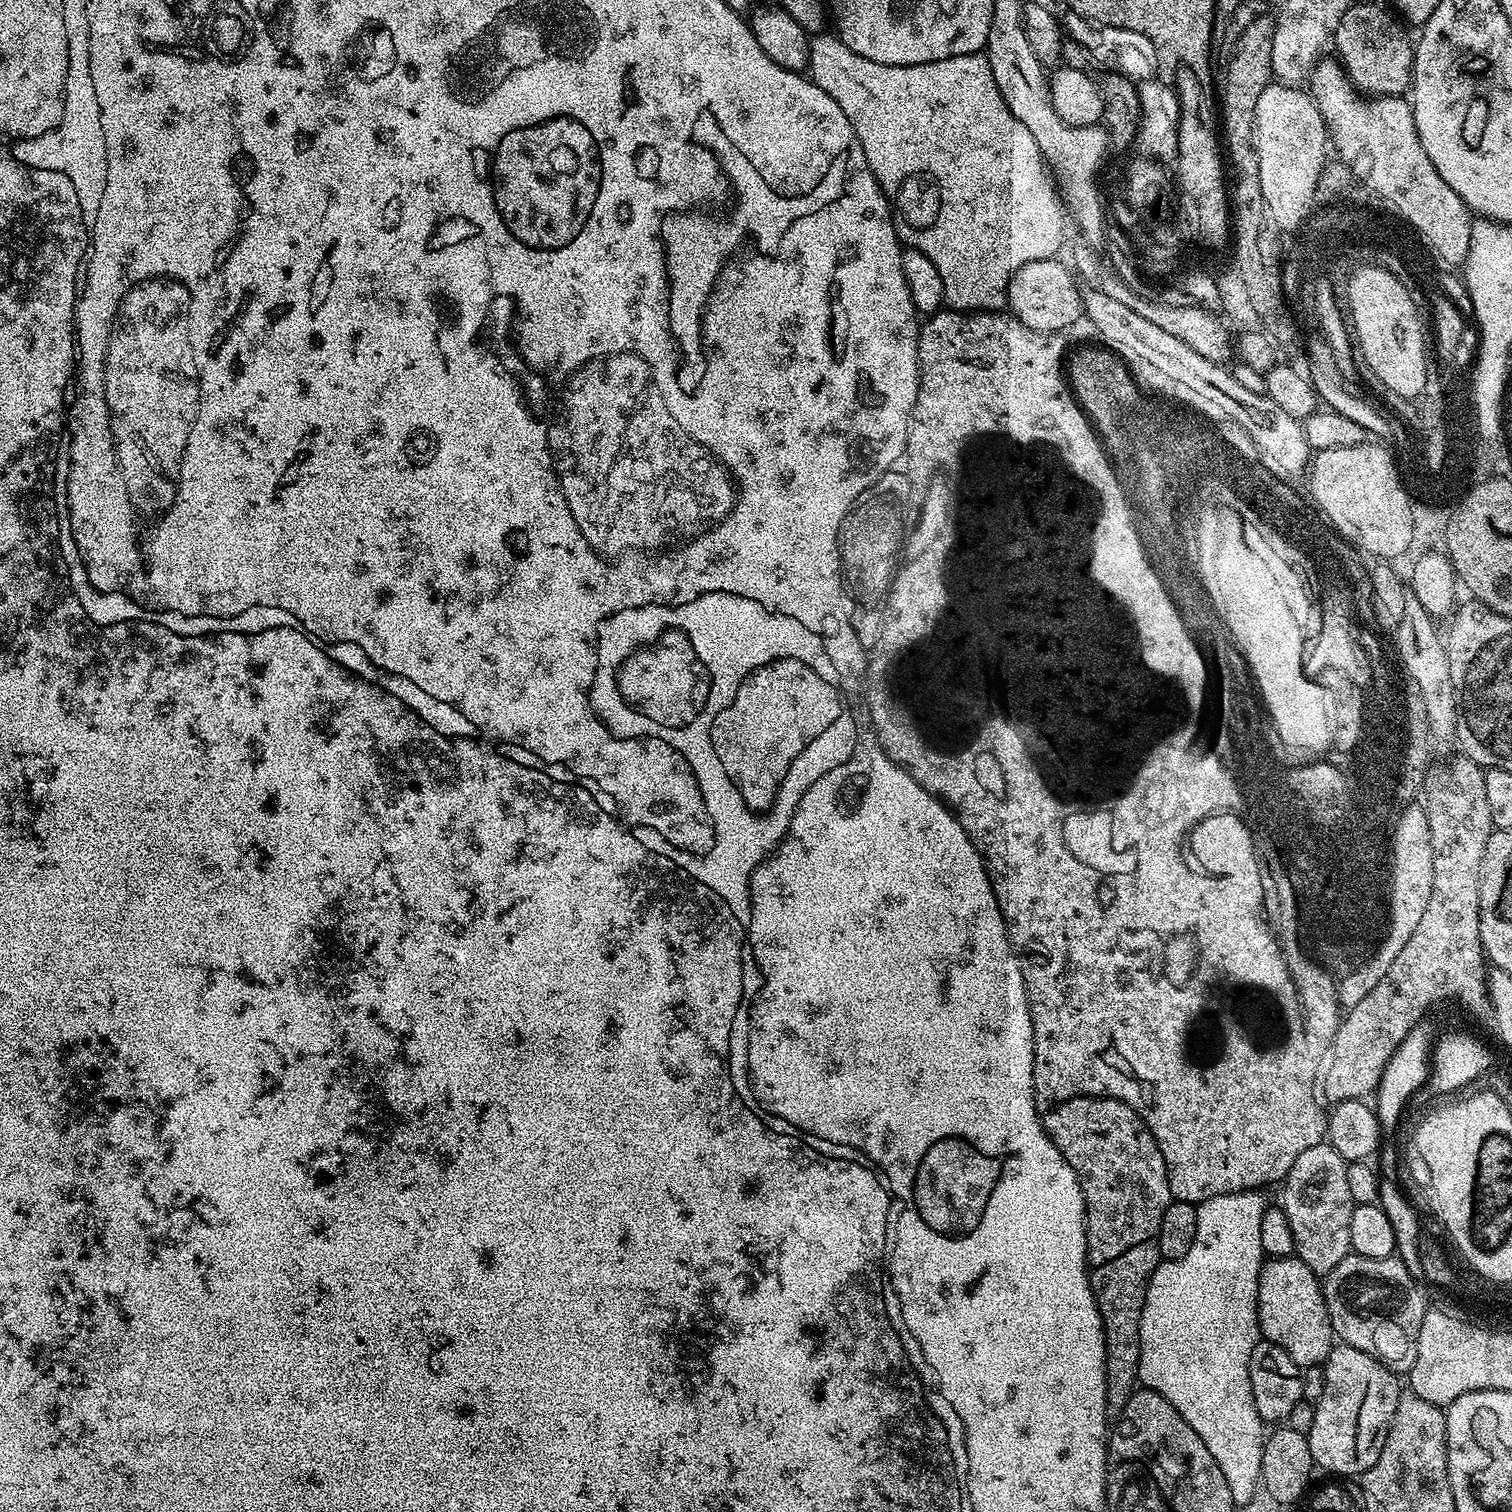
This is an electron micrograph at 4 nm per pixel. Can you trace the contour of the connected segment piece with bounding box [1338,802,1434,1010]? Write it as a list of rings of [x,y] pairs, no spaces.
[[[1412,802],[1403,809],[1404,812],[1396,820],[1390,832],[1390,848],[1392,844],[1392,885],[1386,892],[1386,920],[1388,929],[1376,948],[1372,957],[1365,959],[1351,970],[1343,974],[1344,981],[1338,984],[1339,1002],[1341,1009],[1347,1010],[1358,1006],[1378,982],[1386,978],[1386,974],[1393,964],[1394,958],[1402,951],[1402,946],[1410,942],[1414,930],[1418,930],[1418,922],[1422,919],[1422,913],[1430,902],[1430,890],[1434,886],[1434,858],[1432,857],[1432,839],[1430,838],[1430,826],[1428,825],[1428,814],[1418,803]]]

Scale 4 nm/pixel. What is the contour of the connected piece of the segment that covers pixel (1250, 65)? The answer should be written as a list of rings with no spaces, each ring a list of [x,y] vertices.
[[[1260,14],[1253,18],[1245,29],[1237,35],[1235,45],[1231,49],[1232,57],[1228,60],[1228,69],[1224,72],[1224,104],[1222,100],[1222,140],[1226,145],[1226,156],[1232,159],[1232,168],[1236,171],[1236,189],[1233,187],[1230,192],[1231,207],[1232,211],[1238,213],[1240,216],[1240,236],[1242,240],[1235,240],[1234,242],[1242,242],[1242,250],[1252,250],[1252,260],[1266,260],[1266,264],[1281,264],[1282,263],[1282,254],[1280,254],[1280,248],[1276,245],[1276,235],[1278,235],[1277,229],[1274,227],[1271,219],[1268,215],[1268,208],[1265,206],[1266,198],[1262,198],[1262,178],[1258,174],[1258,154],[1256,153],[1256,147],[1254,146],[1254,109],[1258,107],[1258,97],[1262,94],[1262,90],[1266,90],[1268,85],[1273,83],[1274,77],[1272,74],[1272,63],[1270,62],[1270,54],[1272,53],[1272,47],[1274,46],[1274,20],[1271,15],[1266,16],[1267,14]]]

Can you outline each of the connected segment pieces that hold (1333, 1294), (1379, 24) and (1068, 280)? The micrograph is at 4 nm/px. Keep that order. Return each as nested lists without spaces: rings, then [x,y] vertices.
[[[1350,1254],[1346,1258],[1342,1258],[1342,1262],[1338,1262],[1338,1266],[1334,1266],[1334,1270],[1330,1270],[1328,1276],[1323,1277],[1322,1287],[1324,1290],[1326,1310],[1330,1314],[1333,1333],[1335,1333],[1343,1343],[1354,1346],[1358,1350],[1370,1354],[1378,1362],[1382,1362],[1391,1372],[1407,1374],[1412,1371],[1414,1358],[1418,1358],[1418,1330],[1422,1330],[1422,1318],[1426,1311],[1426,1305],[1424,1305],[1424,1292],[1416,1285],[1416,1280],[1412,1277],[1411,1270],[1408,1269],[1402,1261],[1396,1259],[1397,1257],[1395,1255],[1387,1256],[1386,1258],[1362,1258],[1361,1256]]]
[[[1356,4],[1353,8],[1343,9],[1334,29],[1335,55],[1361,94],[1404,96],[1412,82],[1413,41],[1408,41],[1405,25],[1387,10],[1380,4]]]
[[[1060,258],[1028,262],[1012,275],[1012,281],[1008,283],[1007,307],[1011,315],[1030,326],[1030,330],[1060,334],[1065,331],[1063,328],[1068,328],[1076,319],[1081,319],[1082,292],[1081,289],[1076,289],[1077,277],[1073,269],[1065,264]]]

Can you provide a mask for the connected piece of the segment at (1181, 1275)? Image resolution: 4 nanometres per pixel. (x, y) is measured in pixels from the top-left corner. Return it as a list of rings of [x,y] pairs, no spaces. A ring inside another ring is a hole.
[[[1249,1190],[1246,1192],[1235,1192],[1234,1194],[1222,1194],[1209,1200],[1203,1200],[1196,1205],[1196,1217],[1198,1218],[1198,1230],[1194,1234],[1194,1242],[1190,1250],[1182,1254],[1177,1260],[1161,1259],[1160,1264],[1154,1270],[1154,1274],[1148,1283],[1146,1290],[1146,1302],[1142,1306],[1142,1322],[1140,1323],[1140,1378],[1139,1383],[1143,1387],[1152,1389],[1153,1392],[1162,1394],[1190,1422],[1190,1430],[1206,1442],[1206,1450],[1214,1454],[1214,1462],[1222,1466],[1222,1474],[1226,1474],[1226,1483],[1230,1486],[1233,1505],[1243,1506],[1254,1498],[1261,1487],[1260,1471],[1262,1470],[1262,1450],[1266,1439],[1266,1424],[1261,1420],[1258,1410],[1254,1406],[1254,1394],[1250,1390],[1250,1354],[1254,1354],[1254,1346],[1261,1340],[1260,1323],[1258,1322],[1258,1278],[1260,1267],[1266,1259],[1262,1250],[1262,1218],[1266,1201],[1265,1193],[1260,1190]]]

